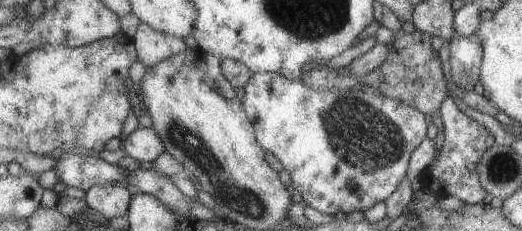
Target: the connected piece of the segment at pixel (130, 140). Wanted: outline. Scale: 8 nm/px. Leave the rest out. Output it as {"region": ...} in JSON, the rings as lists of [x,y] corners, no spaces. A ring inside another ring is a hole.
{"region":[[[136,128],[125,140],[123,140],[125,156],[130,156],[137,162],[152,162],[161,152],[164,146],[151,128]]]}

